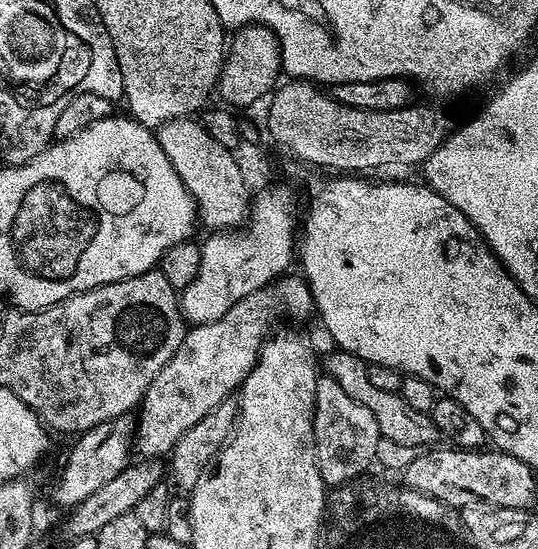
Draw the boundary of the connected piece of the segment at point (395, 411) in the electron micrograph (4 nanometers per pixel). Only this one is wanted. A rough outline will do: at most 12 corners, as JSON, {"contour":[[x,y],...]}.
{"contour":[[330,349],[323,370],[355,404],[381,437],[408,448],[433,448],[432,417],[399,392],[367,380],[358,354]]}

